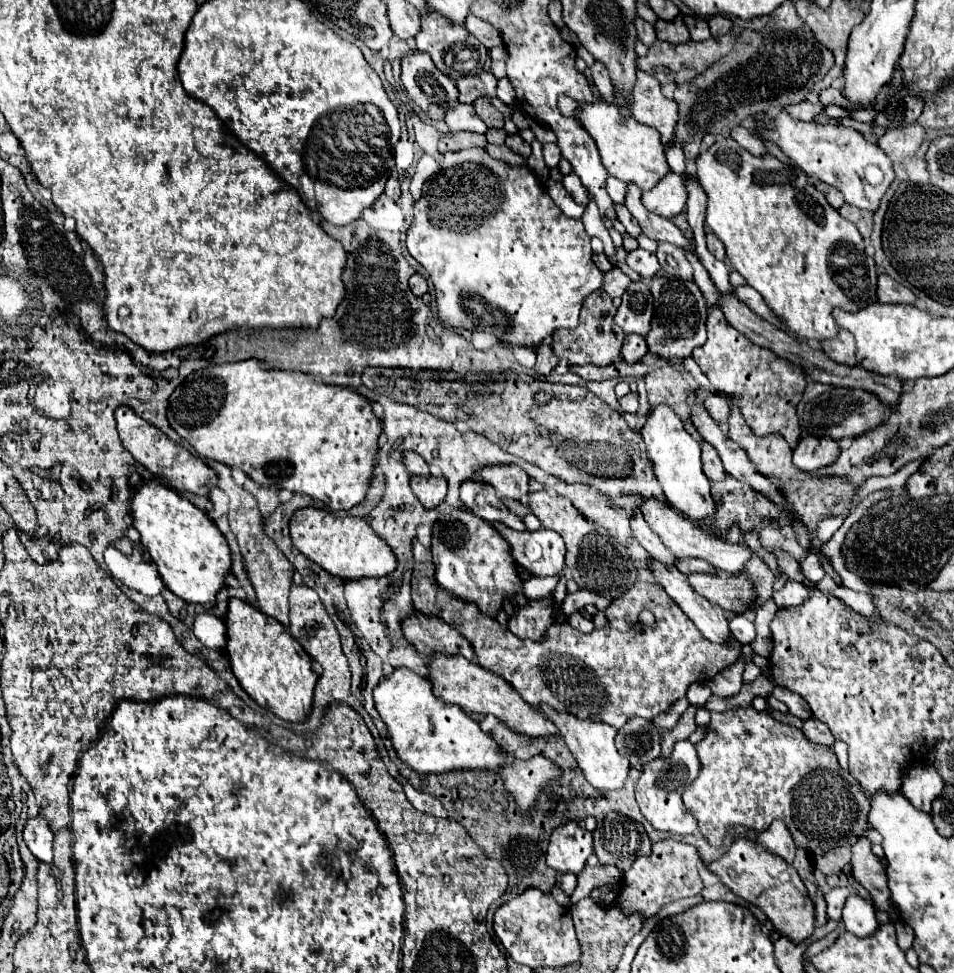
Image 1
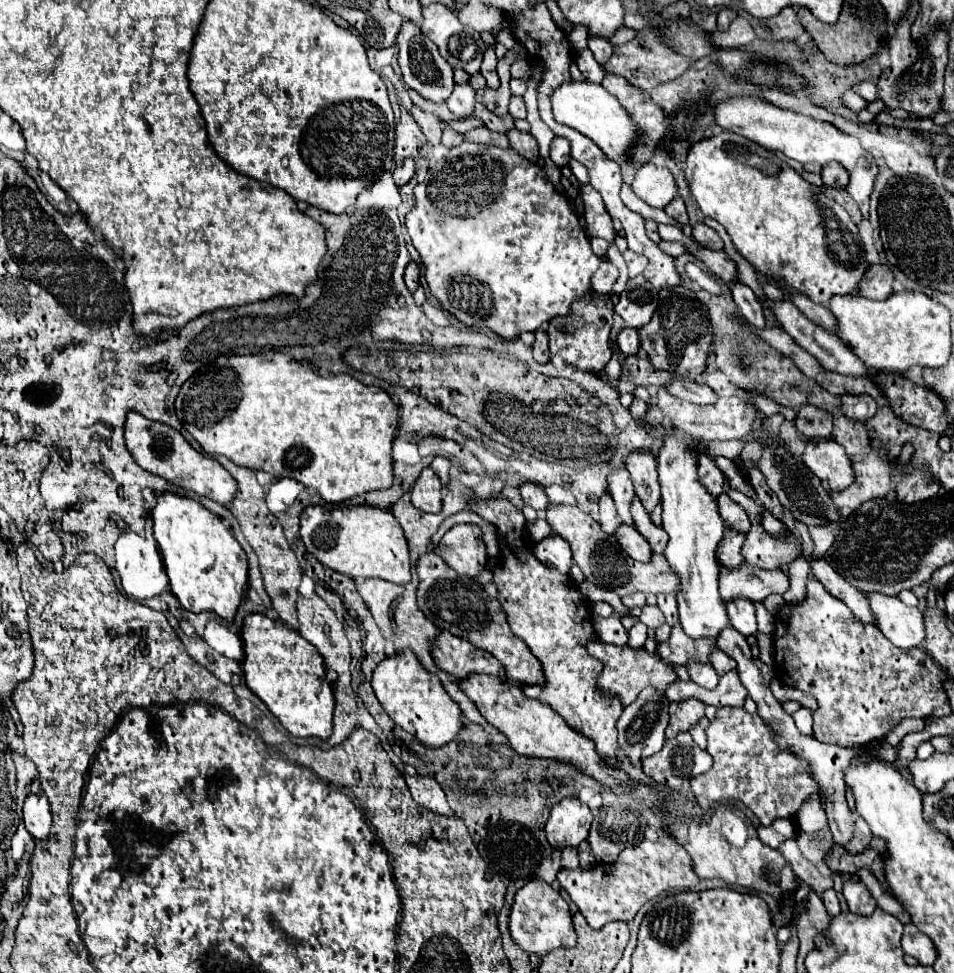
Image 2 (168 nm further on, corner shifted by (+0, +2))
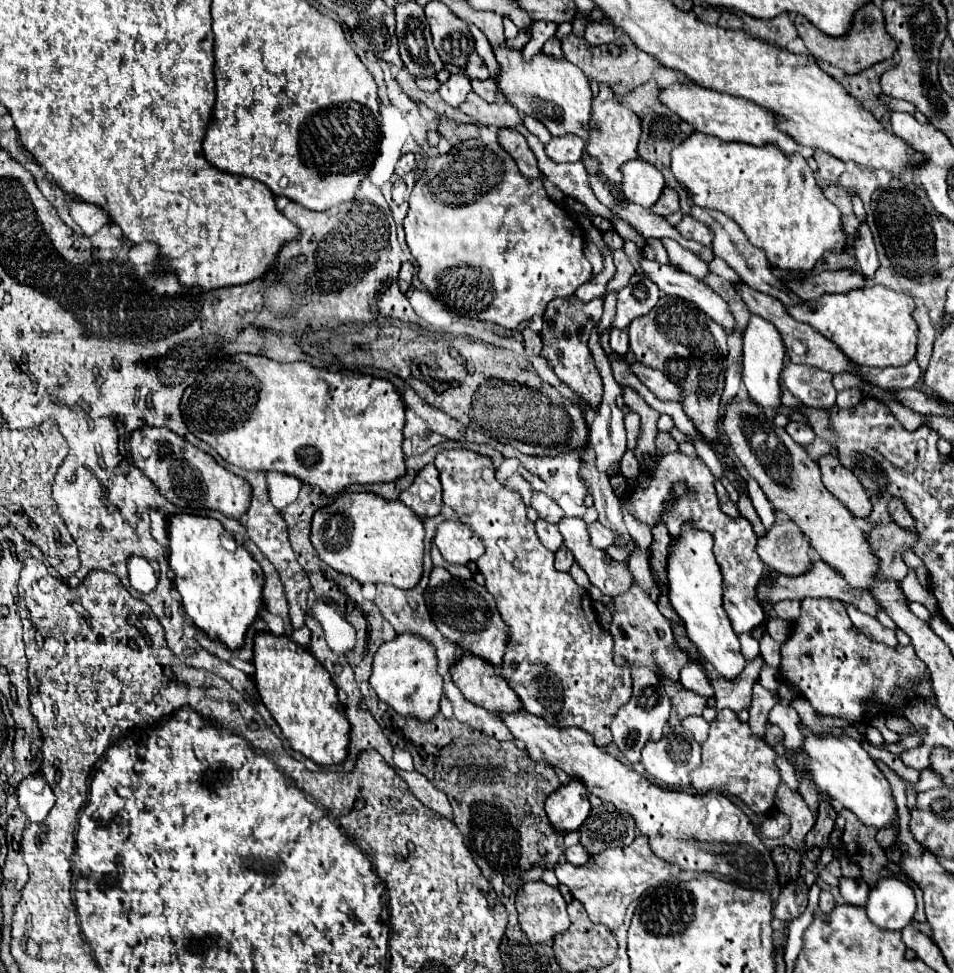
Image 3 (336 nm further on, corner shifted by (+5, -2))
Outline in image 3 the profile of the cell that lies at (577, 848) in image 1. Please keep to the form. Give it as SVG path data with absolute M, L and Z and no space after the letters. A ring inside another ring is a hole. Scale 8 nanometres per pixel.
M569 781L569 785L561 787L559 793L547 799L547 817L553 831L571 833L579 829L591 809L587 795L589 793L581 781Z

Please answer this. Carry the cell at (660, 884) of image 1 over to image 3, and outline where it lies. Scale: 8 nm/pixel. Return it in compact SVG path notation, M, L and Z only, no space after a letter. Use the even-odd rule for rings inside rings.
M637 837L631 845L627 847L613 847L605 849L597 855L593 855L585 865L575 867L571 863L557 863L553 867L559 883L567 885L573 899L583 903L589 919L593 923L607 925L611 931L623 925L625 911L627 907L639 899L649 887L659 887L668 884L681 873L677 865L671 865L663 859L659 859L651 847L649 839Z

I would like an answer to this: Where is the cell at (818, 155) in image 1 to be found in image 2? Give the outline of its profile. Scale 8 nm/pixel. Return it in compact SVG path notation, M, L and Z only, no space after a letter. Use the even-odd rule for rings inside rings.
M730 97L726 101L718 101L714 105L714 119L724 131L732 131L740 137L756 141L758 145L774 151L782 151L786 157L800 161L800 163L822 163L840 161L850 171L850 185L848 191L852 199L860 205L864 217L868 217L868 201L876 179L876 165L868 151L862 149L856 137L842 133L832 123L818 121L808 115L800 115L788 109L780 109L760 97Z

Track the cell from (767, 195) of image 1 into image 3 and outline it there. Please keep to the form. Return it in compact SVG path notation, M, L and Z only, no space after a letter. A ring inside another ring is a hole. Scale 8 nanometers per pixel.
M695 131L671 153L671 171L689 191L691 201L703 209L715 209L733 219L749 243L763 249L769 263L785 273L809 273L827 251L845 249L845 233L839 209L823 195L813 171L801 155L785 157L777 147L753 147L747 143L725 143Z

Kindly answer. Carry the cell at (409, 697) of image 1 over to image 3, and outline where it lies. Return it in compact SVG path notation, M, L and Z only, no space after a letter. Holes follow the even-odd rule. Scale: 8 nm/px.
M399 635L377 649L369 685L375 689L379 701L389 705L395 713L413 717L421 723L433 721L441 709L439 705L443 697L443 679L437 673L435 649L417 635Z

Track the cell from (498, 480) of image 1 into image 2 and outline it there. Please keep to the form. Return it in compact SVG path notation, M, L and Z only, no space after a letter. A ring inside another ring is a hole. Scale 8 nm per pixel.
M524 483L520 487L520 493L522 493L522 499L526 505L530 505L532 509L538 509L538 511L546 511L550 501L548 501L548 495L546 491L540 487L540 485L534 485L534 483Z

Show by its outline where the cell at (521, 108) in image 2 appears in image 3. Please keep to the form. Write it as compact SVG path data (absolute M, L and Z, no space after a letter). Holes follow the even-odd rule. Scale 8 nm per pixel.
M471 25L471 33L473 33L473 37L475 37L475 49L477 49L477 53L485 59L491 77L497 77L497 73L499 73L499 63L497 63L497 59L495 59L495 55L493 55L493 49L491 49L487 37L485 37L477 27L473 27L473 25Z

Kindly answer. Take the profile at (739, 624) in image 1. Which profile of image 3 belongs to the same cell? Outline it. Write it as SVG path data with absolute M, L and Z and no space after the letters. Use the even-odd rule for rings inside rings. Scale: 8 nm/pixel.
M681 451L661 457L655 471L653 471L653 481L647 487L647 491L631 493L627 499L627 505L629 505L631 513L639 521L647 523L649 527L653 527L657 521L663 521L667 525L671 537L677 537L681 523L689 521L689 519L693 521L695 527L709 531L715 539L713 553L715 553L717 565L721 567L721 573L723 573L723 607L727 611L727 617L731 619L733 631L737 635L751 633L755 627L761 625L763 607L755 597L755 587L763 575L763 561L755 553L757 535L745 517L731 519L719 509L717 493L713 487L713 473L709 471L709 467L705 467L705 463L701 459L691 459L691 457L683 455ZM677 481L687 483L689 495L675 501L673 507L665 507L665 501L671 495L671 485Z

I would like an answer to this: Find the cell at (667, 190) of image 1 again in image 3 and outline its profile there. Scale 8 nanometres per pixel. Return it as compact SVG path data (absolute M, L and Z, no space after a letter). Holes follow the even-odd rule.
M635 159L627 161L623 167L621 191L629 203L637 203L645 209L651 209L665 189L663 173L647 161Z

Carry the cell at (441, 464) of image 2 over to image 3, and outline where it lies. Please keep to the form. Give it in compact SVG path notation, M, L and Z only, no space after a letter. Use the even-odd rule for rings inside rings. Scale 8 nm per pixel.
M451 449L437 453L435 467L443 487L443 503L449 505L457 519L481 537L485 545L477 567L485 577L487 591L495 597L503 621L511 627L511 639L499 675L507 679L527 713L539 715L553 725L579 727L595 737L597 747L605 749L611 743L609 725L619 707L631 697L631 675L629 669L613 663L613 637L597 623L589 593L579 587L569 573L559 573L553 567L553 553L539 543L533 523L525 517L525 503L517 493L511 493L495 481L495 471L487 457L467 449Z

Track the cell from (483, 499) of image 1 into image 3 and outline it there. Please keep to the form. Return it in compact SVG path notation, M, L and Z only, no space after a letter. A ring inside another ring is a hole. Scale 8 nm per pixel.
M535 521L535 531L537 531L537 537L541 539L541 543L549 551L557 551L563 547L563 537L557 531L557 525L549 525L545 521Z

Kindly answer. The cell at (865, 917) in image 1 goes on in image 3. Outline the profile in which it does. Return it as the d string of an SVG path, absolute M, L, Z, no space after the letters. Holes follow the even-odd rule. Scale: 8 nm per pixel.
M841 879L839 893L843 895L845 903L849 905L865 905L865 899L869 899L869 887L863 879Z

